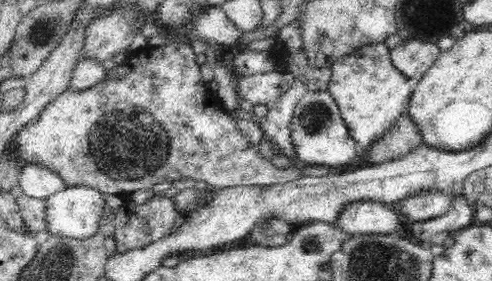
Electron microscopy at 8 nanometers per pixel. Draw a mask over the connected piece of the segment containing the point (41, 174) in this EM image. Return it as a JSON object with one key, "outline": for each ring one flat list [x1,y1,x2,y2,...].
{"outline":[[26,162,19,177,19,186,24,194,36,199,50,197,53,193,67,188,58,173,48,166,36,162]]}

